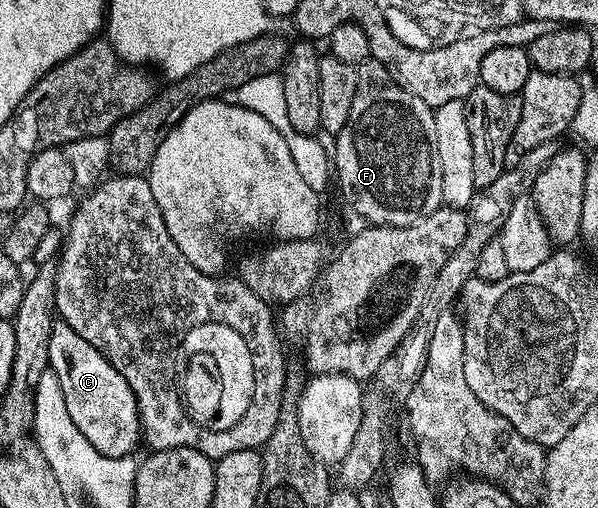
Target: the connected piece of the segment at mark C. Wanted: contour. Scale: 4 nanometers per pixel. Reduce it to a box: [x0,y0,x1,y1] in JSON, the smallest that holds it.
[48,320,141,457]

